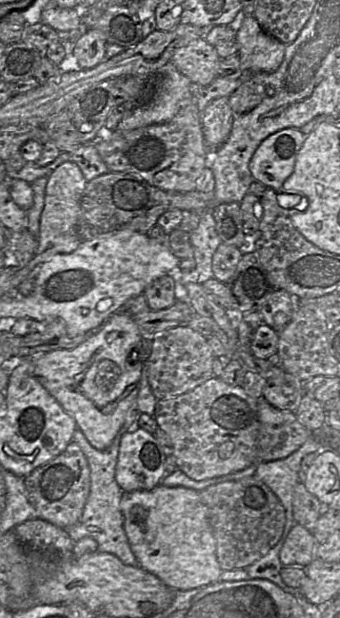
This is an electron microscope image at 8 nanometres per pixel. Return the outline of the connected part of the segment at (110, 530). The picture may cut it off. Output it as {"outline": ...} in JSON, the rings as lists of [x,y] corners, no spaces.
{"outline":[[[136,401],[129,407],[124,423],[114,438],[111,445],[105,450],[97,450],[86,439],[83,432],[77,428],[74,431],[72,441],[79,445],[85,455],[90,469],[90,491],[85,503],[80,520],[64,530],[73,542],[84,537],[91,537],[97,542],[97,551],[110,553],[118,557],[125,565],[139,566],[133,554],[125,530],[124,517],[120,510],[120,501],[124,491],[115,479],[115,468],[118,459],[120,440],[122,435],[136,425],[139,417]]]}

